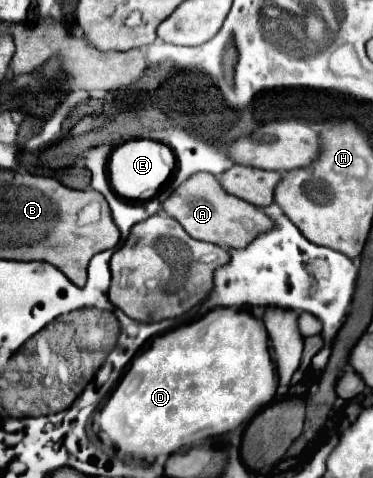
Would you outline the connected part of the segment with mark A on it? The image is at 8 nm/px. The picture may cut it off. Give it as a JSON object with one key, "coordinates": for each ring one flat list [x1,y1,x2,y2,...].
{"coordinates":[[196,173,178,189,174,189,174,193,164,201,164,211,170,217,178,219,178,223,190,237,226,249,244,249,246,243,252,243,256,235,270,231,274,225,272,219,256,205,242,201,234,195,226,195,220,181,210,173]]}

